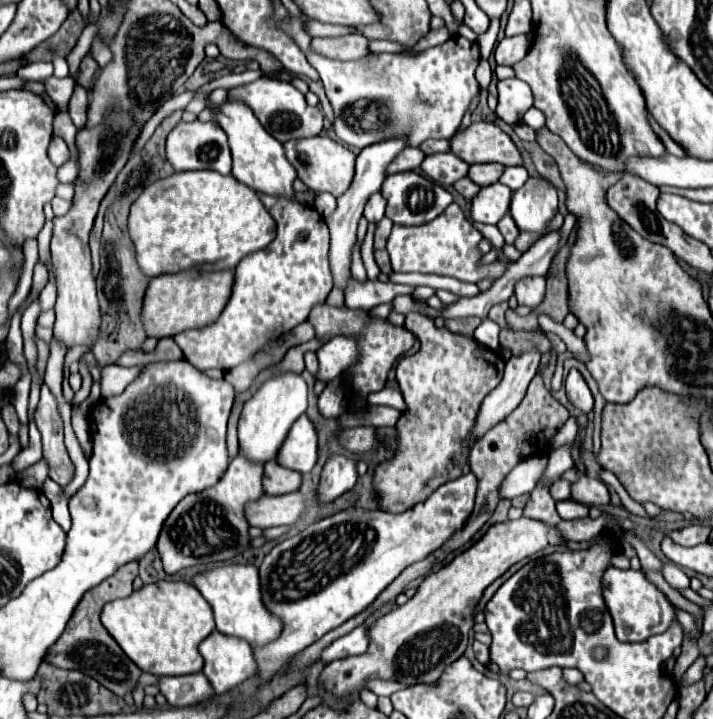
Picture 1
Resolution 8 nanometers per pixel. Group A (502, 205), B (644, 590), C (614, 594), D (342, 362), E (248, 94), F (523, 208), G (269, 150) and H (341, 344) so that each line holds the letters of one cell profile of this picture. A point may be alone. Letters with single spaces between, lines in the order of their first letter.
A
B C
D H
E
F
G

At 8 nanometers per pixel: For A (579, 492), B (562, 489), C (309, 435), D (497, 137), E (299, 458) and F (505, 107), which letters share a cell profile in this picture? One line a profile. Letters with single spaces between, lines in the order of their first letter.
A
B
C E
D
F

